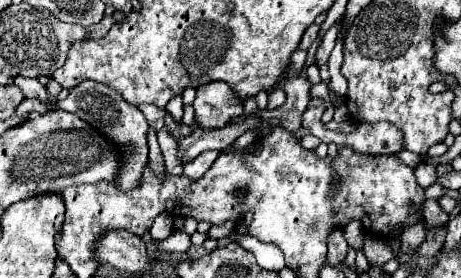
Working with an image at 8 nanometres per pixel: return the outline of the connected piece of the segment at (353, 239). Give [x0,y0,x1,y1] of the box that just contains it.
[345,221,363,249]

